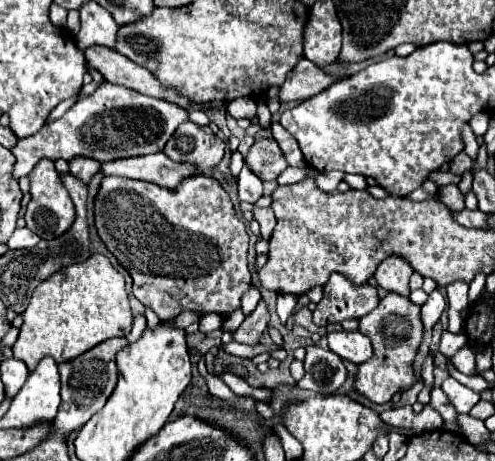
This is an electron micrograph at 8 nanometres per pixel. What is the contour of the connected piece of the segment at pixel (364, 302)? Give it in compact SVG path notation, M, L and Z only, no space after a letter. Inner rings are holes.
M331 274L323 290L325 294L313 312L313 322L317 326L326 327L333 322L343 322L345 318L361 318L379 304L377 288L369 284L351 286L341 274Z

